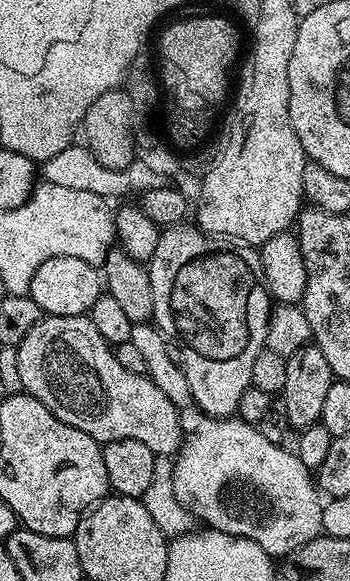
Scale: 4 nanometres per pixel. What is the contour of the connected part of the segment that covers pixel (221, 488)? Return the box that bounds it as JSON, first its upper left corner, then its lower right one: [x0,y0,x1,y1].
[134,323,322,558]

